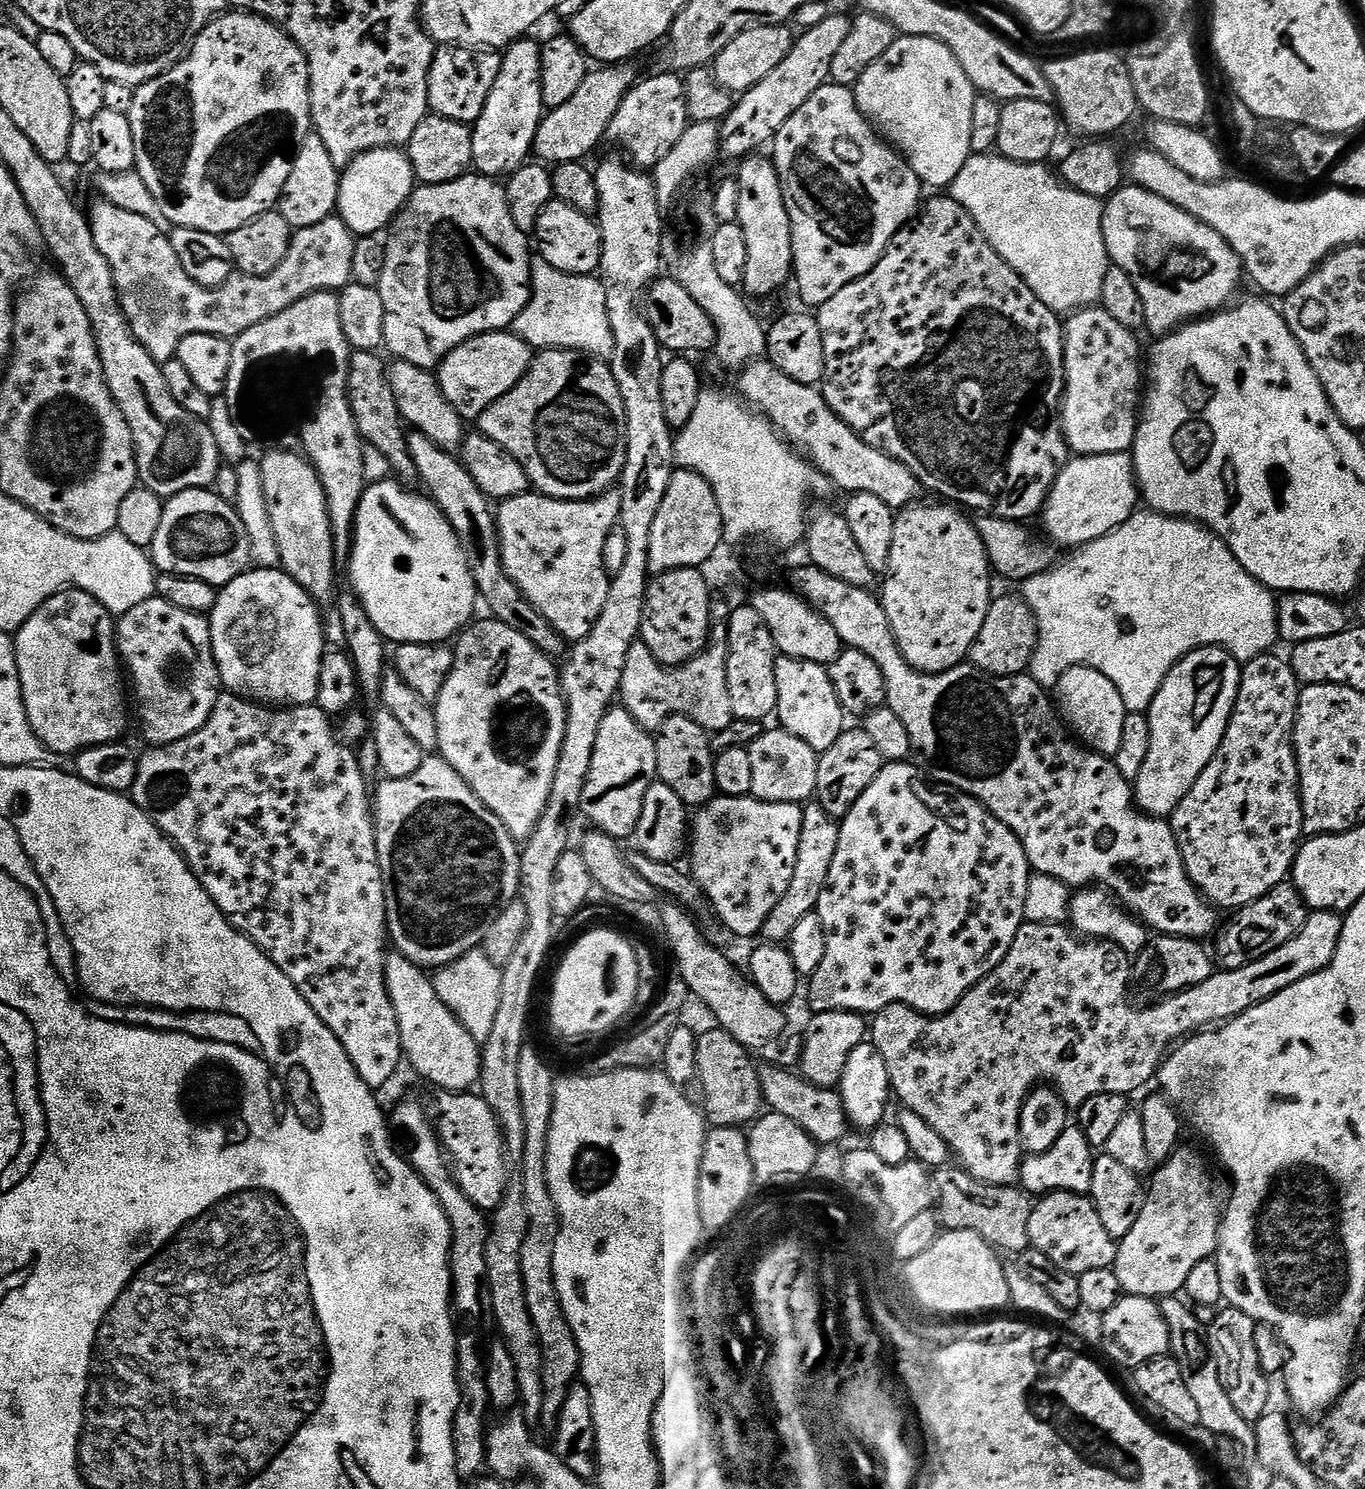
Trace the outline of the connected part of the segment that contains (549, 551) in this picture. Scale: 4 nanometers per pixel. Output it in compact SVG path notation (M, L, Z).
M529 490L522 496L503 501L495 509L496 534L505 574L565 641L575 642L586 638L594 622L598 622L602 606L606 606L610 577L602 562L602 546L606 546L610 530L619 525L621 510L622 498L616 490L603 492L590 500L555 500Z

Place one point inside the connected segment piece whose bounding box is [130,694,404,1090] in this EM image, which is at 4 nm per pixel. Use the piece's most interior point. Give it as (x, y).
(272, 811)

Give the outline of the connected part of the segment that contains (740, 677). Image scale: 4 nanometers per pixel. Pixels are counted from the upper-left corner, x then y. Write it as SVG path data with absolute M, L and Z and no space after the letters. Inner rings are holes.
M751 606L733 607L728 618L728 657L726 658L726 686L730 690L730 710L734 710L738 720L767 721L778 706L778 678L774 678L776 669L776 643L770 634L770 626Z

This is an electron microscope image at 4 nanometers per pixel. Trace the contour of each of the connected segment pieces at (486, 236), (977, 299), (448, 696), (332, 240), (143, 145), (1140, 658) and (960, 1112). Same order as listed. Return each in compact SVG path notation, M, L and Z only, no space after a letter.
M469 174L454 182L445 184L425 184L413 191L408 203L396 215L390 231L387 233L385 248L385 265L382 268L381 280L378 285L382 294L382 306L386 306L386 322L384 323L384 348L392 351L397 360L405 360L419 368L439 369L440 364L456 349L483 332L498 332L511 329L512 323L526 310L526 302L532 297L532 262L534 252L528 249L529 237L514 222L508 205L508 194L503 183L491 176Z
M936 194L933 196L936 197L929 204L927 201L923 205L922 211L912 223L905 226L902 230L898 230L898 234L894 234L890 246L886 246L886 250L879 262L874 266L874 270L870 270L862 278L858 278L854 282L842 286L842 290L838 290L838 294L834 294L834 298L830 298L830 302L826 302L815 313L818 326L822 330L822 350L826 354L826 370L824 371L824 379L822 381L822 391L826 402L830 406L830 410L834 410L834 414L838 414L838 418L842 418L842 422L846 422L846 426L854 429L862 438L862 442L866 442L878 450L882 450L890 458L894 458L906 465L920 479L921 485L927 491L929 488L930 491L937 492L940 495L937 497L943 498L953 505L963 506L965 509L977 508L977 513L986 516L997 516L1003 520L1028 522L1031 516L1039 517L1041 515L1044 503L1048 501L1048 495L1058 478L1058 474L1070 459L1068 439L1064 437L1064 422L1062 419L1062 405L1064 402L1064 324L1061 317L1053 312L1051 308L1046 307L1034 294L1034 290L1030 290L1030 286L1026 286L1026 282L1022 277L1000 257L998 250L994 250L994 246L988 244L988 239L980 233L980 227L974 222L974 218L958 201L953 200L951 195L948 194Z
M487 619L469 623L455 641L452 669L446 678L446 686L442 686L442 694L434 702L438 718L438 752L500 819L506 830L512 832L512 837L523 842L532 836L548 805L562 742L566 738L568 705L560 690L557 665L552 665L555 663L548 653L501 620Z
M103 198L97 200L92 212L90 208L94 242L98 244L98 250L105 252L108 257L120 305L137 342L157 362L173 359L178 346L182 346L182 338L190 338L190 334L209 332L215 336L235 338L250 330L250 326L258 326L258 322L266 322L282 314L282 310L294 306L294 302L306 298L311 292L339 293L340 289L353 283L352 267L357 237L352 235L336 214L327 216L322 222L318 222L318 226L295 229L290 250L286 250L286 258L282 258L278 270L270 270L268 276L251 276L237 271L226 283L216 288L207 288L186 274L178 254L174 252L174 246L171 245L169 233L158 230L158 226L154 226L154 222L150 222L150 218L144 218L142 214L114 206Z
M229 10L217 16L200 31L196 41L192 43L191 52L179 64L175 64L166 74L139 85L132 92L132 97L134 106L130 106L127 114L130 118L130 130L134 130L136 139L134 171L140 175L142 182L146 182L146 190L154 194L158 206L162 206L162 212L173 226L189 227L190 230L205 231L221 237L227 237L228 233L257 220L264 212L271 212L279 205L286 178L290 178L290 170L294 166L296 151L304 145L304 140L313 131L308 59L280 25L251 12Z
M1138 510L1122 526L1118 526L1110 534L1106 534L1094 542L1083 545L1079 551L1069 556L1072 557L1065 564L1063 562L1057 563L1049 568L1048 571L1040 572L1037 576L1031 576L1026 582L1026 588L1028 588L1026 599L1028 605L1032 607L1032 613L1036 616L1036 625L1040 631L1040 637L1036 643L1036 653L1032 659L1030 675L1045 690L1055 689L1061 674L1066 670L1071 668L1093 668L1102 674L1106 674L1106 678L1110 678L1110 682L1114 682L1114 686L1118 686L1118 690L1124 699L1124 705L1126 705L1129 712L1147 713L1149 706L1154 702L1154 694L1158 694L1166 674L1170 674L1172 667L1183 656L1190 655L1197 648L1215 648L1219 646L1230 652L1235 660L1247 662L1265 655L1271 649L1268 647L1274 642L1277 643L1280 635L1278 630L1279 619L1276 616L1278 609L1277 597L1273 595L1267 586L1259 584L1240 565L1238 558L1234 558L1234 554L1228 548L1228 545L1215 532L1209 532L1207 528L1187 518L1165 516L1162 512L1151 510Z
M1309 911L1306 926L1286 942L1286 946L1278 946L1271 954L1266 954L1266 958L1258 958L1238 970L1213 971L1206 982L1198 982L1198 986L1186 988L1183 992L1174 992L1163 997L1161 1004L1156 1004L1153 1008L1148 1008L1145 1012L1139 1012L1134 1005L1128 1001L1128 983L1134 976L1134 964L1128 961L1128 952L1120 948L1117 944L1112 944L1108 940L1098 940L1095 938L1081 938L1071 927L1059 924L1029 924L1027 922L1020 927L1006 958L998 967L992 971L982 982L978 982L968 993L960 999L952 1009L941 1016L928 1016L925 1012L914 1010L908 1004L891 1004L880 1012L875 1013L870 1020L870 1042L886 1058L886 1070L890 1070L890 1082L895 1099L904 1103L903 1107L909 1112L918 1114L938 1134L946 1141L949 1149L961 1160L963 1171L976 1180L982 1180L987 1184L1010 1184L1015 1185L1020 1178L1020 1165L1026 1155L1024 1147L1020 1145L1020 1115L1022 1106L1026 1102L1028 1093L1033 1087L1039 1085L1041 1081L1054 1082L1060 1097L1070 1106L1079 1106L1086 1103L1094 1094L1122 1094L1128 1096L1136 1092L1139 1088L1144 1088L1148 1083L1157 1079L1160 1065L1164 1063L1170 1049L1179 1044L1181 1040L1201 1031L1211 1029L1221 1022L1227 1022L1236 1016L1241 1016L1246 1010L1266 1002L1274 994L1286 990L1286 986L1294 986L1294 982L1302 982L1302 978L1310 978L1310 974L1318 974L1334 958L1338 950L1338 942L1342 938L1342 926L1344 916L1338 912L1317 912Z

